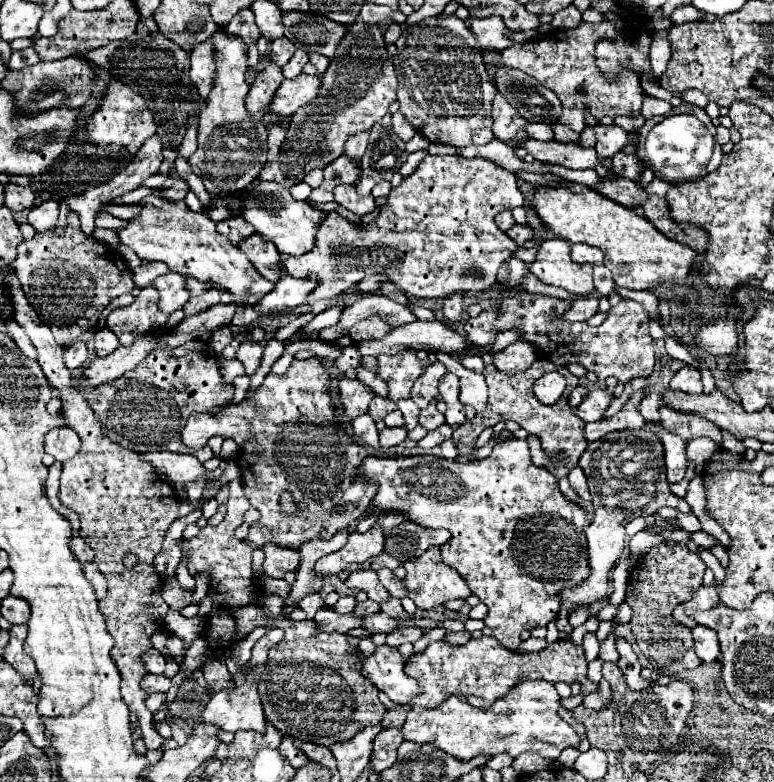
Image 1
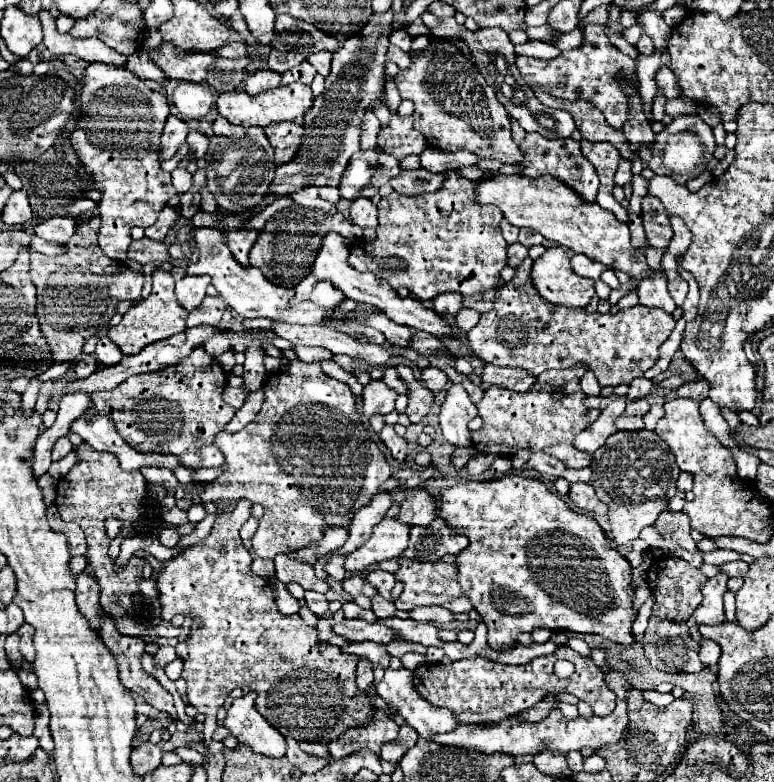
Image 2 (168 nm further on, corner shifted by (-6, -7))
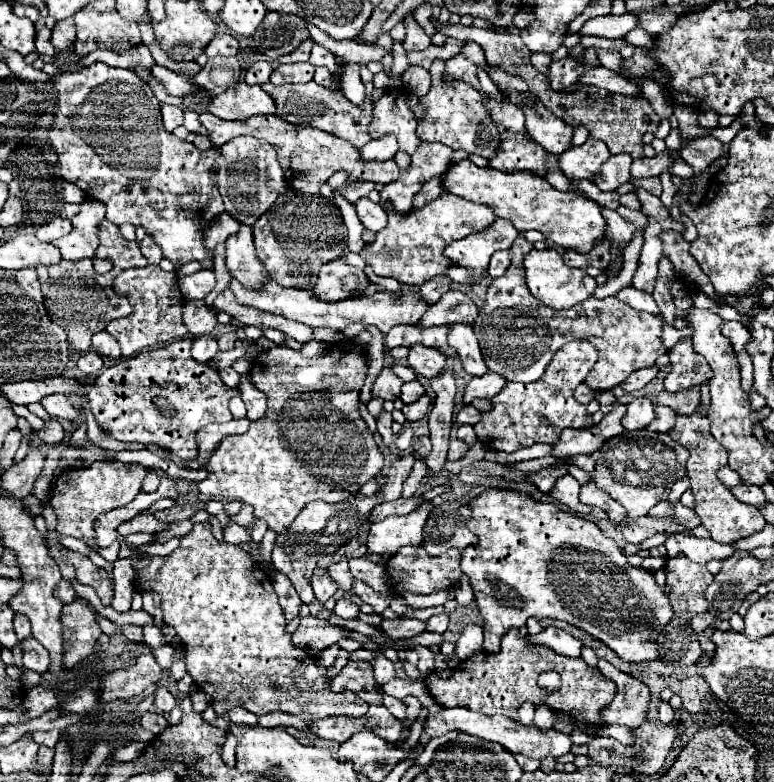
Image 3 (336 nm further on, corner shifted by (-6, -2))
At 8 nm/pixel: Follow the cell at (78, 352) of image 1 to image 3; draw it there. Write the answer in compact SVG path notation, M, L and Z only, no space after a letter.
M87 352L77 360L77 368L83 374L97 374L103 368L103 358L99 354L95 354L95 352Z

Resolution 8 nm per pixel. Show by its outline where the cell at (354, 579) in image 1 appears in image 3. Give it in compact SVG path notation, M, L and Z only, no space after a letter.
M341 560L341 562L335 562L335 564L331 564L329 568L327 568L327 572L329 572L329 576L339 584L339 588L343 588L343 590L351 590L351 582L353 582L353 576L351 576L351 572L349 572L349 564L347 564L347 560Z

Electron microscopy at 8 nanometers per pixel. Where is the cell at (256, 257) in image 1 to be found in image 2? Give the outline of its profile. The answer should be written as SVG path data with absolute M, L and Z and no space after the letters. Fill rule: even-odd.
M301 205L279 211L261 229L259 241L253 245L253 249L249 253L249 263L259 267L267 275L267 279L271 279L271 283L281 285L281 287L293 287L293 285L297 285L297 281L305 279L311 273L309 267L321 245L319 233L327 233L327 231L345 235L349 241L355 241L357 235L363 235L363 229L355 227L343 213L329 217L327 213L323 213L319 209L307 209ZM295 267L297 267L297 273L295 273Z

